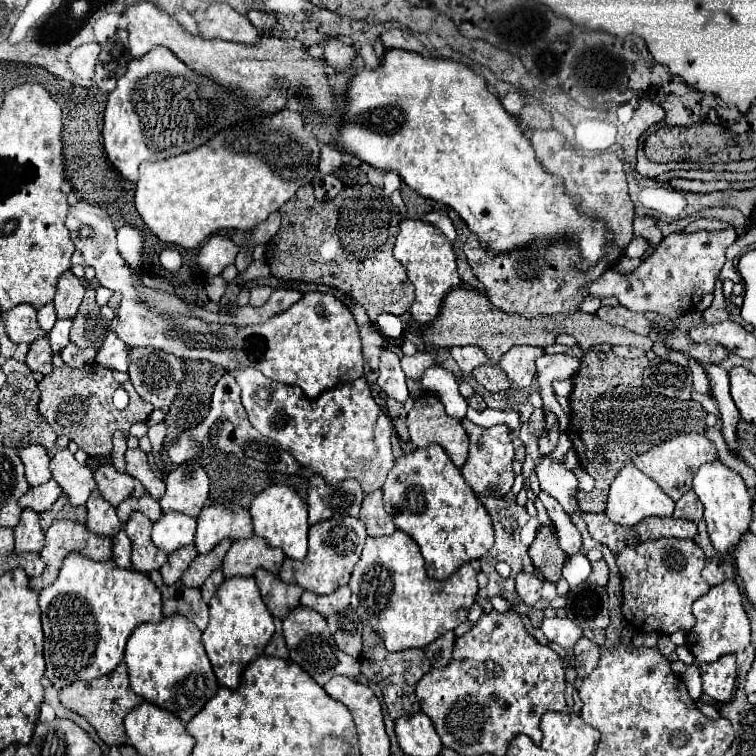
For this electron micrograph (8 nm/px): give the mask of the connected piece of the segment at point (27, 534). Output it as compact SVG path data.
M25 508L15 532L15 552L41 552L45 544L45 534L39 526L39 514L31 508Z

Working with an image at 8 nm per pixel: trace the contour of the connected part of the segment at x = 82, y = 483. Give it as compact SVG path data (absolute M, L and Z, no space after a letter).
M67 448L51 456L49 470L73 504L85 504L89 494L97 488L93 472L87 466L79 464Z

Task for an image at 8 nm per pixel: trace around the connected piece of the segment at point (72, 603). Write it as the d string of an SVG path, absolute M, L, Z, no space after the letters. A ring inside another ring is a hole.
M71 552L65 558L57 580L39 592L39 608L45 634L45 664L47 678L53 686L67 686L79 680L93 680L111 674L123 660L125 642L135 626L143 622L159 622L161 614L161 592L149 580L147 574L137 570L121 570L113 560L95 562L83 554Z

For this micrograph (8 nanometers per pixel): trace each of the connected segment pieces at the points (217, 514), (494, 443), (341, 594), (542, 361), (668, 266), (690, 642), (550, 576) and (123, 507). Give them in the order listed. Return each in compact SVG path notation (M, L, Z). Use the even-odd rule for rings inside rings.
M209 504L197 516L195 548L199 554L213 550L223 538L239 540L253 536L251 512L237 504Z
M467 418L461 420L461 426L465 428L467 436L469 436L469 458L465 462L465 466L461 468L461 474L465 478L465 482L473 488L473 492L477 496L505 496L511 486L513 486L513 470L511 470L511 462L513 462L513 454L515 454L515 446L509 434L507 426L493 426L493 428L481 428L473 422L469 422Z
M341 586L333 594L325 594L325 596L319 596L315 592L303 592L301 604L311 608L311 610L317 610L323 616L327 616L331 612L341 612L343 608L347 608L349 606L349 596L351 596L349 586Z
M545 354L537 360L537 384L541 390L541 398L543 398L543 410L553 412L560 424L562 423L562 429L566 429L566 431L569 427L570 416L565 414L562 407L559 406L559 402L555 398L553 382L573 378L573 374L577 370L579 370L579 360L565 356L565 354L555 354L555 356Z
M725 228L717 232L675 232L659 242L649 258L631 272L619 274L607 270L597 282L589 286L589 294L595 298L615 296L623 306L635 312L657 312L671 320L697 312L697 304L705 294L715 292L715 280L725 264L725 250L735 242L737 230Z
M725 580L719 586L709 588L709 592L693 602L695 626L687 632L685 646L695 656L697 664L711 664L723 654L737 654L749 646L751 630L749 618L743 610L743 598L735 580Z
M541 524L537 530L537 536L529 548L531 562L539 572L543 572L543 578L549 582L557 582L561 578L561 568L567 560L567 554L559 548L557 534L553 524Z
M145 492L139 498L127 498L127 500L123 500L123 504L117 506L117 516L119 516L121 522L127 522L127 518L131 516L131 512L135 512L135 510L147 514L147 518L151 522L157 522L161 518L161 514L163 514L163 510L159 506L159 500L155 500L149 492Z

